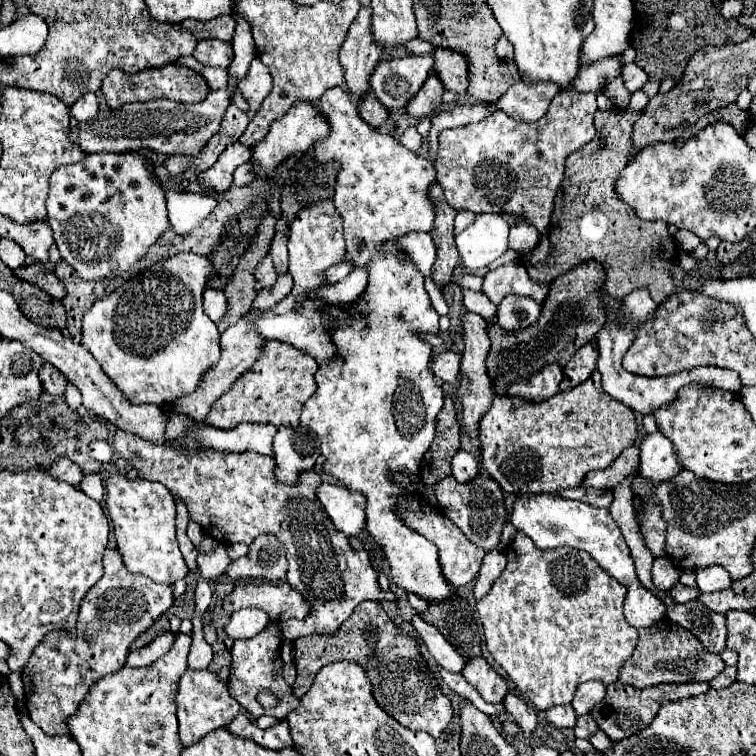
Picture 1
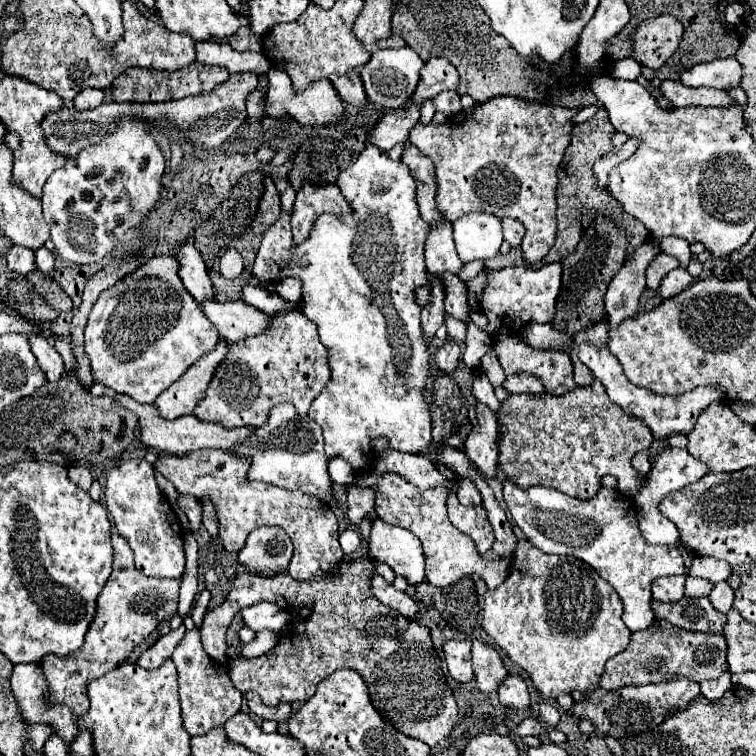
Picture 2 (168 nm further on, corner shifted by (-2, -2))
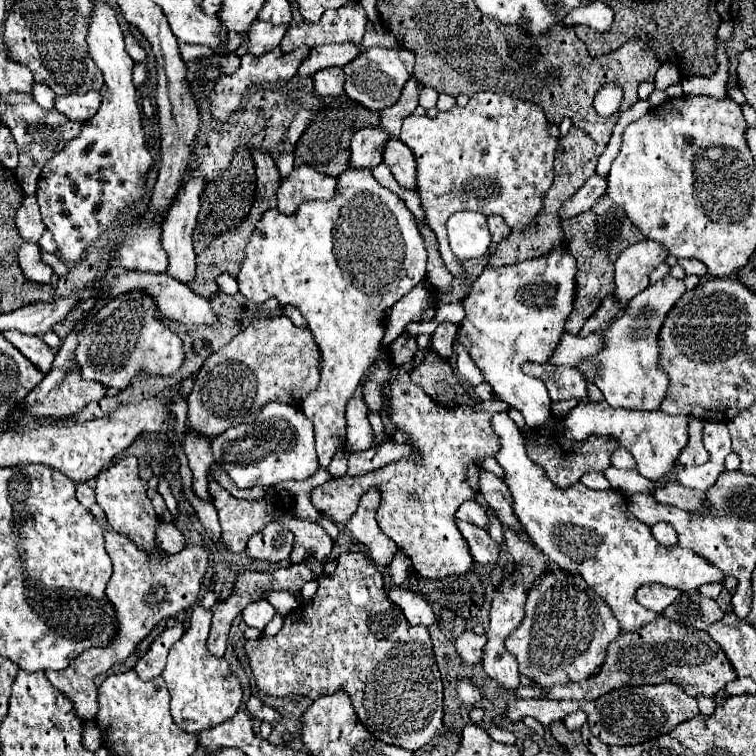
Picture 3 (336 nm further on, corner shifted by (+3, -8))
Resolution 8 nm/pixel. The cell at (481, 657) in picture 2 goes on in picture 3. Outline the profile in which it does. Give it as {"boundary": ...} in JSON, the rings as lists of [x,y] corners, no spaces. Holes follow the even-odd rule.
{"boundary":[[[465,629],[457,639],[455,639],[455,649],[461,655],[461,659],[467,665],[475,665],[483,657],[483,647],[485,647],[487,637],[477,635],[473,629]]]}

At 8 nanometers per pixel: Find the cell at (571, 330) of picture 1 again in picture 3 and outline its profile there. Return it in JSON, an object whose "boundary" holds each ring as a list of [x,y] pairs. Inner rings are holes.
{"boundary":[[[601,195],[597,199],[597,203],[573,217],[573,219],[565,219],[561,223],[563,233],[565,233],[565,247],[569,249],[569,253],[577,259],[577,297],[573,303],[573,313],[567,319],[567,333],[579,335],[583,323],[597,311],[597,307],[601,305],[601,301],[613,293],[613,271],[615,271],[615,259],[619,257],[619,253],[623,249],[627,249],[633,243],[643,241],[643,233],[627,219],[625,211],[615,205],[613,201],[609,201],[607,195]]]}

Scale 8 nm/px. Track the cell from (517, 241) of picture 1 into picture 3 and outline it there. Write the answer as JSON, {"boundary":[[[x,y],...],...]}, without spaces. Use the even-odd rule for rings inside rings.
{"boundary":[[[489,215],[487,217],[487,225],[489,225],[489,233],[491,233],[491,241],[493,243],[499,243],[503,237],[509,235],[511,227],[503,221],[503,217],[499,215]]]}

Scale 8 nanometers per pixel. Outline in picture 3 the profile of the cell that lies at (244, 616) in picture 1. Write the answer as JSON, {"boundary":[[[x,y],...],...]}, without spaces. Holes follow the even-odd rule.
{"boundary":[[[259,599],[259,601],[253,601],[249,603],[245,609],[243,609],[243,619],[249,627],[255,627],[255,629],[265,629],[265,625],[271,621],[271,617],[275,615],[275,609],[269,601],[265,599]]]}

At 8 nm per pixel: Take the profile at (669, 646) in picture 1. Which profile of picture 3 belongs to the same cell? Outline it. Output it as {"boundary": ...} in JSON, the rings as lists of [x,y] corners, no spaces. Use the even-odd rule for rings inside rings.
{"boundary":[[[657,615],[653,621],[643,625],[639,631],[621,631],[611,643],[605,653],[605,661],[597,675],[569,685],[553,685],[553,687],[537,687],[533,685],[519,685],[513,695],[521,699],[571,699],[571,701],[593,701],[601,695],[621,689],[627,685],[651,685],[651,683],[665,683],[671,681],[679,685],[689,697],[715,697],[719,689],[723,689],[729,681],[733,681],[737,673],[729,665],[725,651],[717,645],[707,631],[695,631],[679,627],[677,623],[669,621],[663,615]]]}

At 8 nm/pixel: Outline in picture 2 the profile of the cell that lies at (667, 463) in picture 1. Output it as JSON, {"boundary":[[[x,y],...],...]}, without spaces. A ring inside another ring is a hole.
{"boundary":[[[664,447],[656,459],[652,461],[652,469],[646,475],[646,483],[638,489],[638,495],[634,495],[634,505],[638,511],[638,527],[642,537],[646,539],[646,543],[650,545],[676,545],[678,541],[678,529],[676,525],[666,519],[660,513],[660,503],[662,499],[666,499],[666,495],[684,489],[688,483],[694,483],[696,479],[700,479],[702,475],[706,475],[708,469],[704,463],[700,463],[698,459],[694,459],[686,449],[672,449],[672,447]]]}

